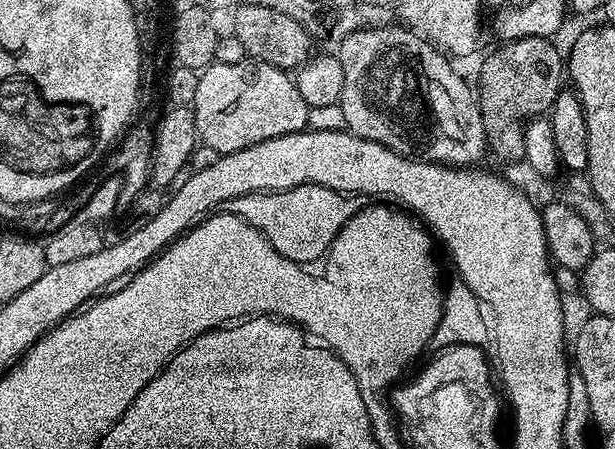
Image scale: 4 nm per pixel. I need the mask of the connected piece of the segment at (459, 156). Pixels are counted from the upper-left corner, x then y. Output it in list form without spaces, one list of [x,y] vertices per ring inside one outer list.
[[[403,25],[366,28],[350,33],[343,38],[339,44],[341,47],[338,48],[344,70],[344,84],[352,87],[352,67],[356,67],[356,71],[360,71],[360,67],[364,67],[364,63],[368,63],[368,59],[372,59],[372,55],[376,55],[376,47],[384,47],[384,43],[408,43],[408,51],[412,51],[412,58],[418,59],[422,73],[428,75],[428,83],[424,83],[424,91],[428,91],[428,99],[432,99],[432,107],[436,107],[436,119],[440,119],[440,143],[436,143],[436,155],[440,155],[440,163],[457,167],[479,164],[479,159],[486,155],[486,133],[482,125],[482,113],[477,96],[474,94],[473,88],[472,91],[468,88],[467,81],[448,64],[449,56],[429,43],[424,36],[417,35],[415,31]]]

